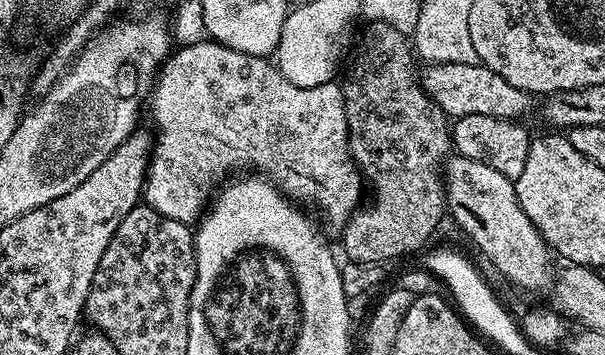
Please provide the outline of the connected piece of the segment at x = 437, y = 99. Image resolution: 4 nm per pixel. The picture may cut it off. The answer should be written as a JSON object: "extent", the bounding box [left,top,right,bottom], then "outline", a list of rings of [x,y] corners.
{"extent":[418,63,530,119],"outline":[[[442,63],[429,64],[425,73],[419,74],[418,80],[428,93],[428,98],[445,113],[449,119],[462,115],[494,115],[509,119],[519,118],[519,113],[528,109],[530,94],[514,87],[514,83],[506,83],[502,75],[490,71],[490,67],[482,64]]]}

